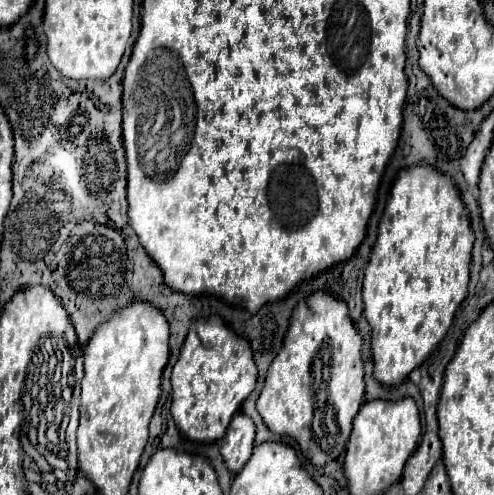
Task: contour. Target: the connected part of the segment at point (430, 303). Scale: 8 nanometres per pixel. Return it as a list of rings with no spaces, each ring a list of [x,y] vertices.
[[[417,164],[399,172],[391,198],[383,210],[379,234],[363,278],[363,316],[373,332],[371,352],[375,362],[375,380],[385,386],[401,384],[411,370],[423,364],[439,346],[453,322],[457,306],[467,296],[473,240],[469,212],[449,176],[441,176],[441,172],[429,168],[429,164]]]

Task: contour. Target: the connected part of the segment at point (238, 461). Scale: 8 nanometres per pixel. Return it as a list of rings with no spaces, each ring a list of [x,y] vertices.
[[[237,412],[225,432],[221,446],[221,456],[233,474],[237,474],[249,460],[253,450],[253,440],[255,440],[253,420],[247,414]]]

